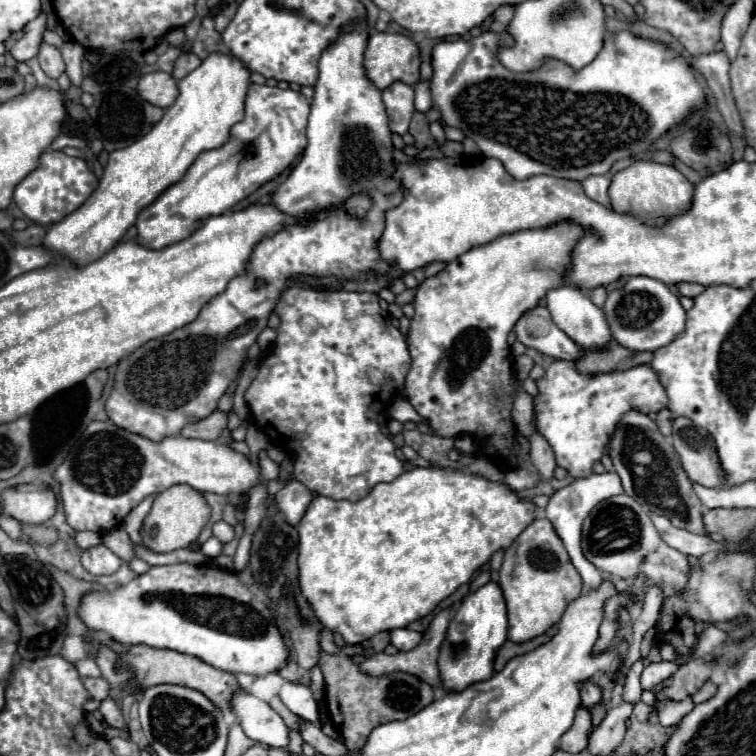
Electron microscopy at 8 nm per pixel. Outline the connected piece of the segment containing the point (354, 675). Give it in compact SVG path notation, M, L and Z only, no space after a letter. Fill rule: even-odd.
M320 651L318 667L322 669L326 683L326 705L330 719L340 729L346 747L354 753L360 753L364 749L364 743L374 727L390 721L408 719L410 715L434 701L434 689L426 681L402 671L370 677L362 673L348 655L342 653Z

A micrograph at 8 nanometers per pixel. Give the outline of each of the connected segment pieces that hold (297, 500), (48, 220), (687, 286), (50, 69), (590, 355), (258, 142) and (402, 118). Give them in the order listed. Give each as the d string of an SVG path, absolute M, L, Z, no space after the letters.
M290 479L282 491L276 493L276 505L286 515L288 523L298 523L312 501L312 493L300 481Z
M46 151L40 157L38 169L34 169L26 179L22 179L14 189L14 201L30 221L38 225L52 225L76 211L96 187L98 179L84 159L68 157L62 151Z
M678 283L678 285L676 285L676 289L680 291L680 295L694 299L694 297L696 297L696 295L700 295L706 287L704 287L704 285L698 285L698 283Z
M44 41L40 43L40 49L38 49L38 61L40 61L40 67L44 69L44 73L50 77L58 77L64 71L64 61L62 61L58 47L48 45Z
M610 343L602 351L588 351L578 363L576 369L586 375L596 373L612 373L612 371L626 371L634 367L634 353L618 347L618 343Z
M250 85L246 93L244 119L232 127L230 141L220 149L200 153L186 177L168 187L160 195L162 199L158 197L138 215L136 241L148 249L162 249L178 243L208 217L222 215L260 185L280 175L306 147L308 113L310 103L300 91Z
M394 81L392 87L382 91L382 99L390 117L390 129L398 135L404 135L414 113L414 87L402 81Z

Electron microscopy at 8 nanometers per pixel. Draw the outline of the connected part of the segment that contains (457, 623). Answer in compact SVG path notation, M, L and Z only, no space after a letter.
M486 583L478 591L470 593L456 615L452 617L446 639L440 647L438 669L444 691L464 691L472 683L486 681L494 675L494 655L498 647L506 641L508 621L506 621L506 603L502 591L496 583Z

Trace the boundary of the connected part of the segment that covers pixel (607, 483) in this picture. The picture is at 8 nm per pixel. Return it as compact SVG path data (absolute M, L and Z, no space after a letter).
M606 471L606 473L592 473L588 477L578 477L574 479L570 485L558 489L552 497L550 497L550 503L546 505L546 519L552 523L556 535L562 539L574 567L578 569L582 581L584 581L584 589L594 589L598 587L598 583L602 583L604 575L582 555L582 549L580 549L580 529L582 529L582 521L586 519L586 515L604 499L610 499L618 493L622 493L622 483L618 479L618 475L614 471Z

